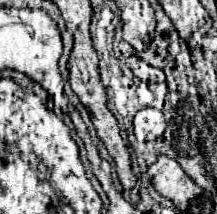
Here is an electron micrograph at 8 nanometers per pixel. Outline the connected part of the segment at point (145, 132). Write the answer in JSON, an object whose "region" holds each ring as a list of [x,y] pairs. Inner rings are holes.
{"region":[[[144,108],[134,116],[134,134],[138,142],[154,142],[166,130],[164,114],[156,108]]]}

